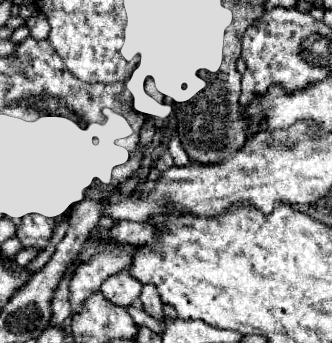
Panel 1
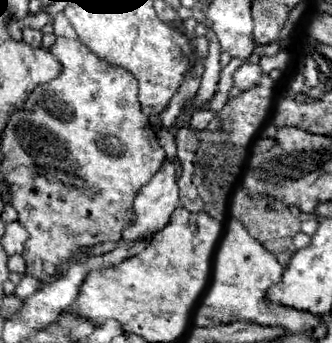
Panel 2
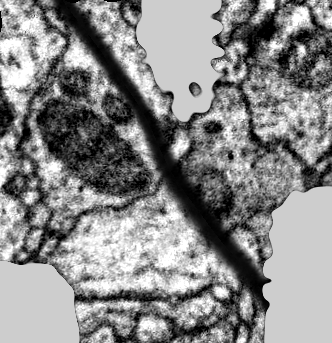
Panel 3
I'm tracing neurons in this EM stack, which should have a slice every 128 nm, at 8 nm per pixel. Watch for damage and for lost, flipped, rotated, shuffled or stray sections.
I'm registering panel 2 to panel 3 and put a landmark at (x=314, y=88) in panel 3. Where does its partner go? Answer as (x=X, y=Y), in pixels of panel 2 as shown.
(x=305, y=98)

